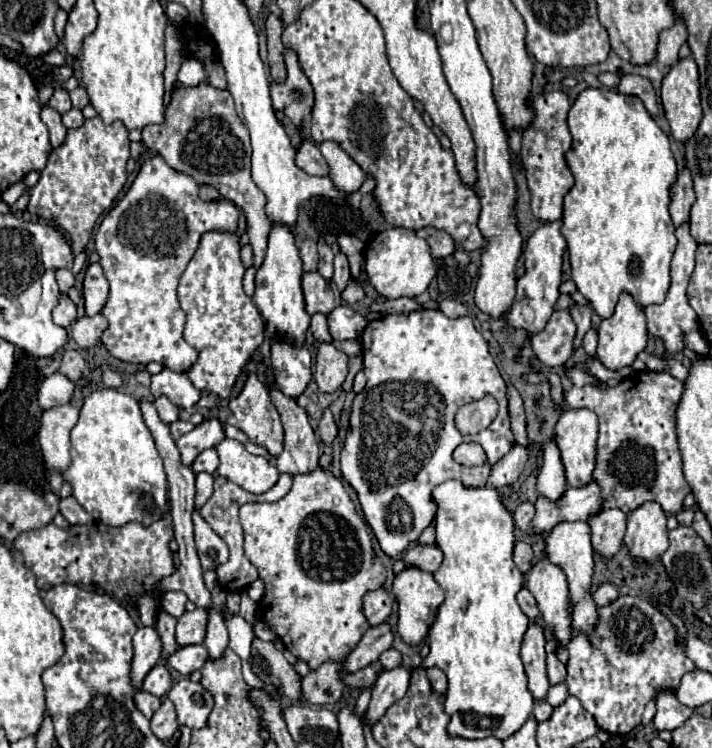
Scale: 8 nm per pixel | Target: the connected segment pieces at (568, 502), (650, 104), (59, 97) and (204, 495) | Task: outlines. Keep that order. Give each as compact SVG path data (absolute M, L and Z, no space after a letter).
M592 480L582 488L566 488L560 500L548 500L544 496L536 498L536 514L532 518L532 532L544 534L550 532L560 522L588 520L602 506L600 486Z
M622 74L620 78L620 86L618 90L622 94L634 94L638 98L642 98L644 106L648 108L648 112L652 116L656 116L658 112L658 104L656 104L656 92L654 92L654 86L648 78L640 76L640 74Z
M58 86L58 88L54 90L54 94L50 96L48 104L50 104L54 110L58 110L60 114L68 112L68 110L72 108L72 102L70 102L70 96L68 96L68 90L64 90L62 86Z
M208 472L196 474L196 496L194 496L196 510L200 510L206 504L206 500L212 496L212 484L214 484L212 474L208 474Z

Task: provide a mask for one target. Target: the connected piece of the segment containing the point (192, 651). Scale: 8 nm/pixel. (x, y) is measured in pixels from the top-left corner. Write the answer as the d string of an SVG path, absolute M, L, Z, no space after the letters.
M188 644L188 646L180 646L172 656L168 656L166 664L176 668L180 674L188 676L194 670L200 670L206 660L208 660L208 652L204 652L202 644Z

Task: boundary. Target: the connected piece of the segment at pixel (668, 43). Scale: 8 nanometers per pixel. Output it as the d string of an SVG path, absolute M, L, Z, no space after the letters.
M678 18L676 24L658 36L658 48L656 48L656 64L672 66L678 60L678 50L686 42L688 32L684 22Z

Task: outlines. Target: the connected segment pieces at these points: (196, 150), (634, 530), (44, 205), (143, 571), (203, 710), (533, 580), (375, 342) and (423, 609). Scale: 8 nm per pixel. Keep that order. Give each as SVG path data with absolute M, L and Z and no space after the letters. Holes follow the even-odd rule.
M206 80L188 88L174 84L166 108L166 122L146 126L142 130L142 142L150 150L158 152L170 168L192 176L196 184L216 188L226 200L244 210L250 244L254 248L254 266L258 268L266 254L266 240L272 224L264 214L266 198L250 176L250 136L248 128L236 116L230 92L212 88Z
M644 502L628 516L624 544L630 554L644 562L656 562L668 548L666 514L656 502Z
M98 116L86 120L80 128L68 130L64 142L50 150L48 164L40 172L40 180L28 190L30 200L26 212L54 222L60 232L70 238L72 256L78 256L86 248L96 220L112 206L124 188L128 158L128 130L120 120L114 120L110 126L106 126Z
M166 512L164 518L150 524L150 528L134 522L122 528L90 522L62 530L54 522L50 522L46 528L22 532L14 540L14 546L22 554L24 566L36 574L36 584L40 590L50 590L52 586L64 582L96 584L102 590L110 592L116 600L136 604L140 594L152 592L160 578L176 570L172 552L168 548L168 540L172 540L172 536L172 516L170 512Z
M182 678L168 690L166 696L176 706L178 724L190 726L190 728L206 726L208 714L214 706L214 700L208 694L208 690L202 688L202 684L196 684L190 678Z
M546 552L542 560L538 560L526 580L526 588L538 600L540 614L546 626L556 634L556 640L568 644L572 638L570 632L570 618L568 618L568 580L560 566L550 564Z
M418 310L418 312L410 312L410 314L388 314L388 316L382 316L382 318L374 320L374 322L370 322L370 324L364 328L364 332L362 332L362 346L364 346L364 374L366 374L368 382L366 382L366 388L364 388L360 394L356 394L356 398L354 398L354 402L352 402L352 410L350 410L350 430L348 430L344 448L342 448L342 460L340 460L340 462L342 462L342 474L344 474L344 478L346 478L346 480L354 486L354 490L358 492L358 500L360 500L360 504L362 504L364 516L366 516L368 524L372 526L372 530L374 530L374 534L376 534L376 538L378 538L378 542L380 542L380 548L382 548L388 556L394 558L394 556L398 556L400 552L404 552L404 550L410 546L410 542L416 542L418 536L422 534L422 530L424 530L426 526L430 526L430 522L434 520L434 516L436 516L436 502L432 500L432 488L436 488L438 484L442 484L442 482L446 482L446 480L460 480L466 488L480 488L480 486L484 486L484 484L486 484L486 478L488 478L488 474L490 474L490 466L496 464L496 462L514 446L514 436L512 436L510 418L508 418L506 382L504 382L504 378L502 378L502 374L500 374L500 370L498 370L494 358L492 358L490 352L488 352L486 340L484 340L482 334L474 328L474 322L472 322L470 316L462 316L462 318L452 320L452 318L444 316L440 310ZM486 394L492 394L492 396L498 400L498 404L500 404L498 416L494 418L494 422L492 422L484 432L478 432L476 436L466 436L466 442L478 442L478 444L484 448L484 452L486 452L486 456L488 456L488 462L486 462L484 466L472 466L472 468L464 468L464 466L460 466L460 464L454 466L452 452L454 452L454 448L456 448L458 444L464 442L464 436L456 430L454 414L456 414L456 410L458 410L462 404L480 400L480 398L484 398ZM400 412L408 412L406 418L404 418L404 422L400 422Z
M406 566L400 574L394 576L392 592L394 592L394 596L398 600L398 608L400 608L400 612L398 612L400 614L398 616L400 636L408 644L418 644L422 638L426 638L426 634L436 618L436 610L444 602L444 590L440 588L440 584L436 584L436 580L430 572L424 572L416 566Z

